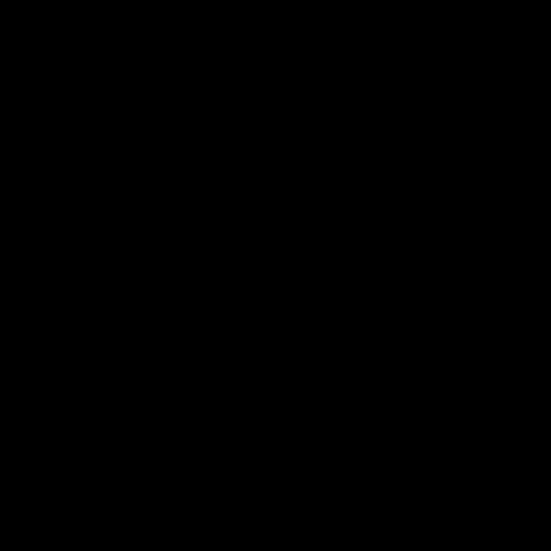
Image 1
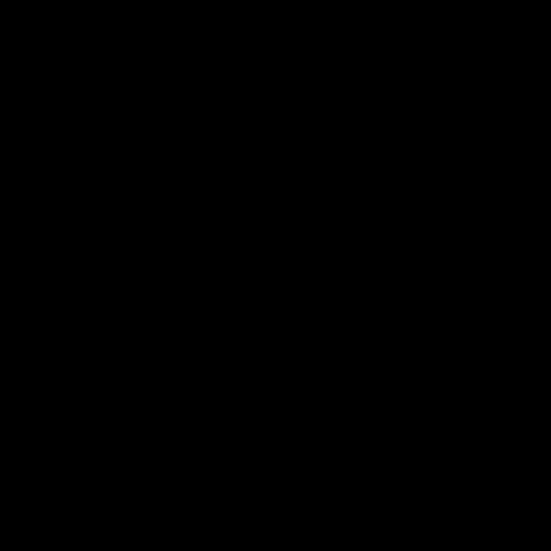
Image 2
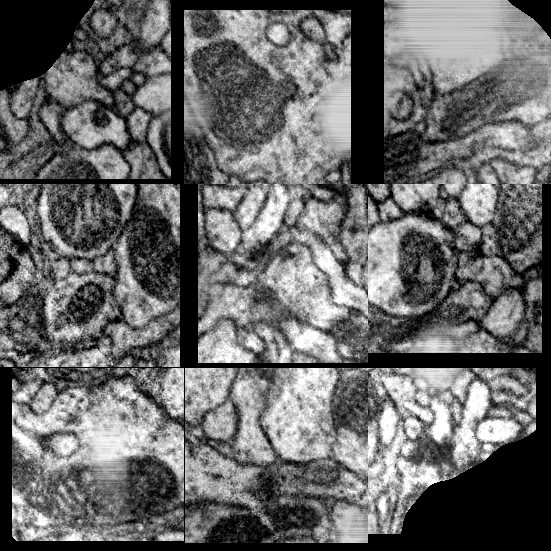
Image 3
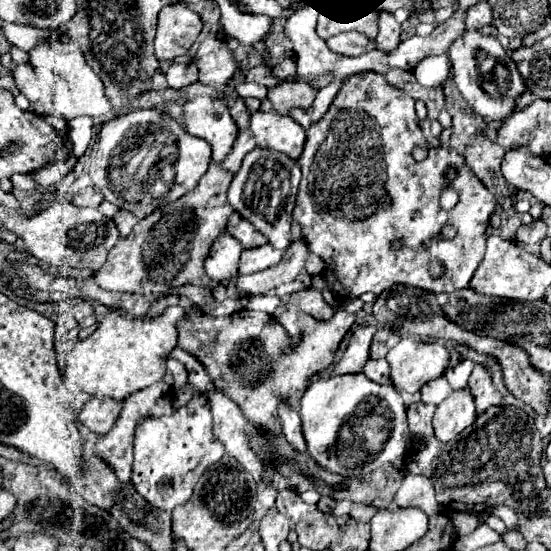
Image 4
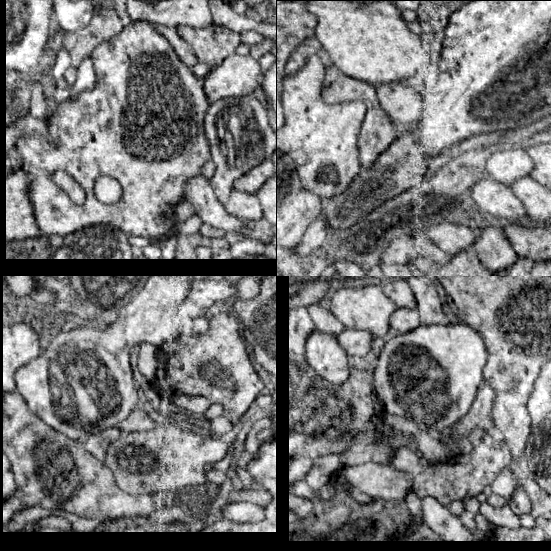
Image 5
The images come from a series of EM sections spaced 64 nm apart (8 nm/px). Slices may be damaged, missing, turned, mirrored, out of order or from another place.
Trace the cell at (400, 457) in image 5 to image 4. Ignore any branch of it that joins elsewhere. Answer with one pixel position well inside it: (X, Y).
(362, 513)

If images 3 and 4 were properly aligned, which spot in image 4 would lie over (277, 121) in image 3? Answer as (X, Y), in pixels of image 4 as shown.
(363, 219)

